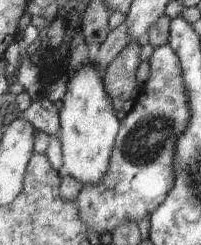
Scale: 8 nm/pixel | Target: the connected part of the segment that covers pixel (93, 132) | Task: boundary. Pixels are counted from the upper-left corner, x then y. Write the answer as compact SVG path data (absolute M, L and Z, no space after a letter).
M93 63L79 67L75 73L68 72L68 76L63 107L58 111L60 132L57 137L62 148L62 163L67 174L81 185L97 185L109 169L120 120Z

